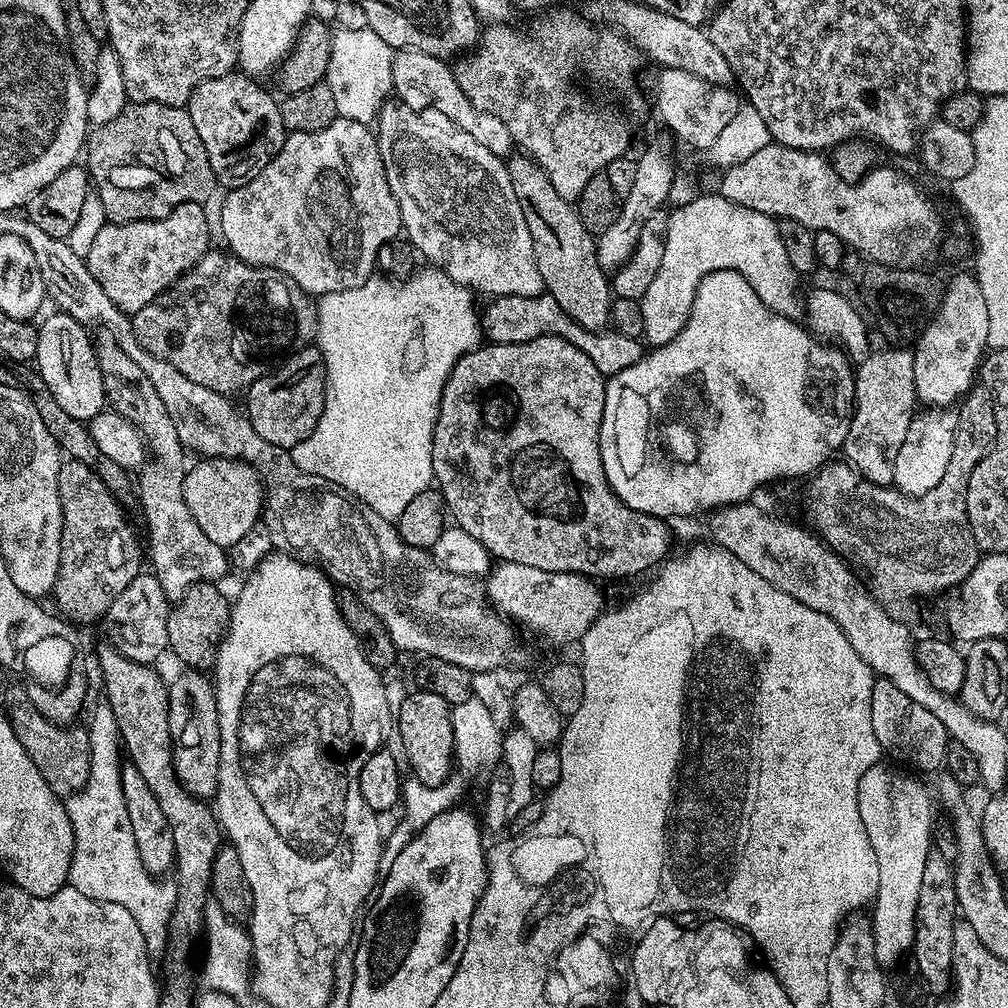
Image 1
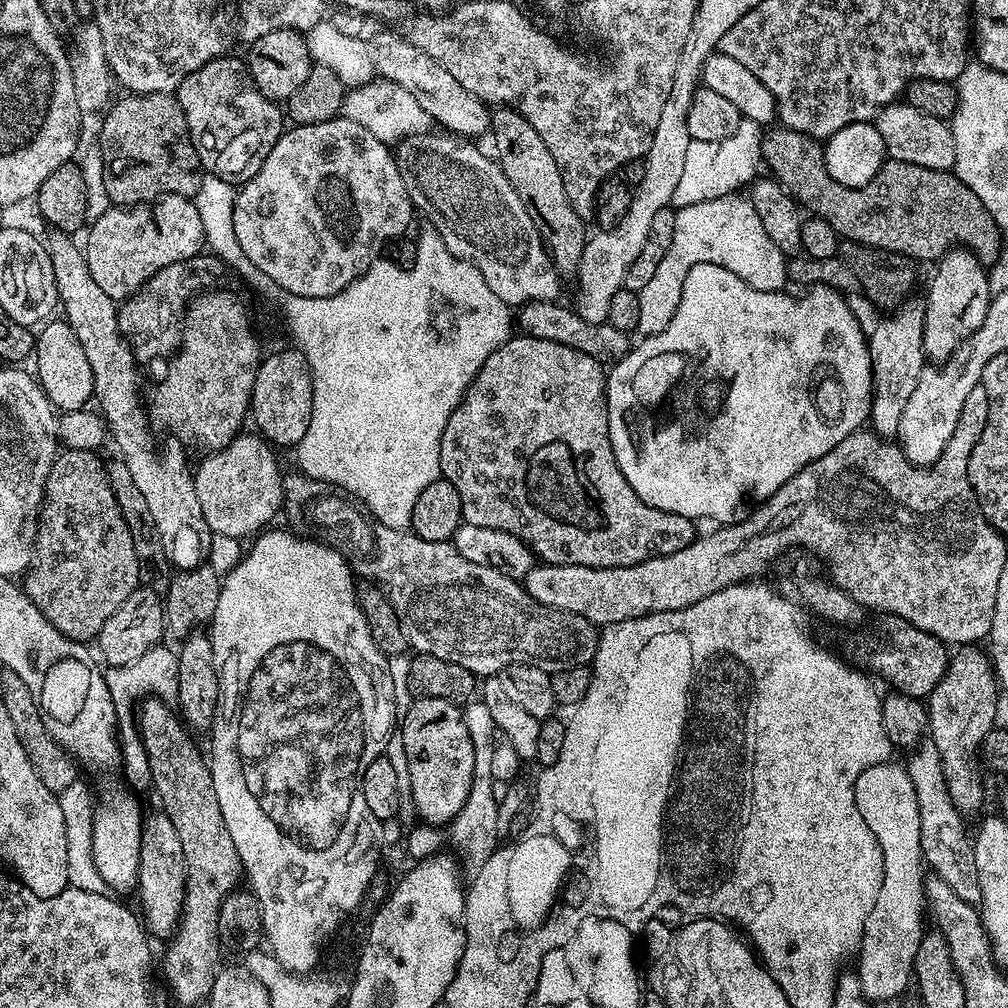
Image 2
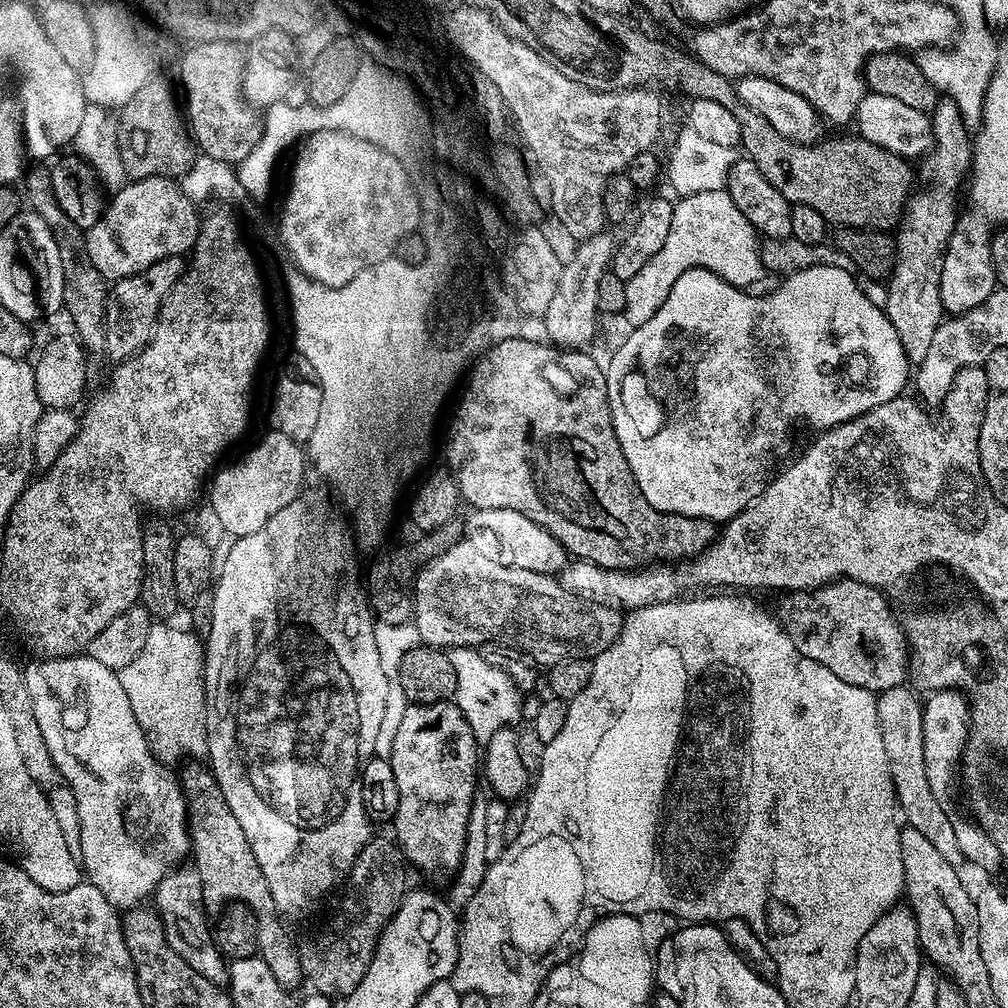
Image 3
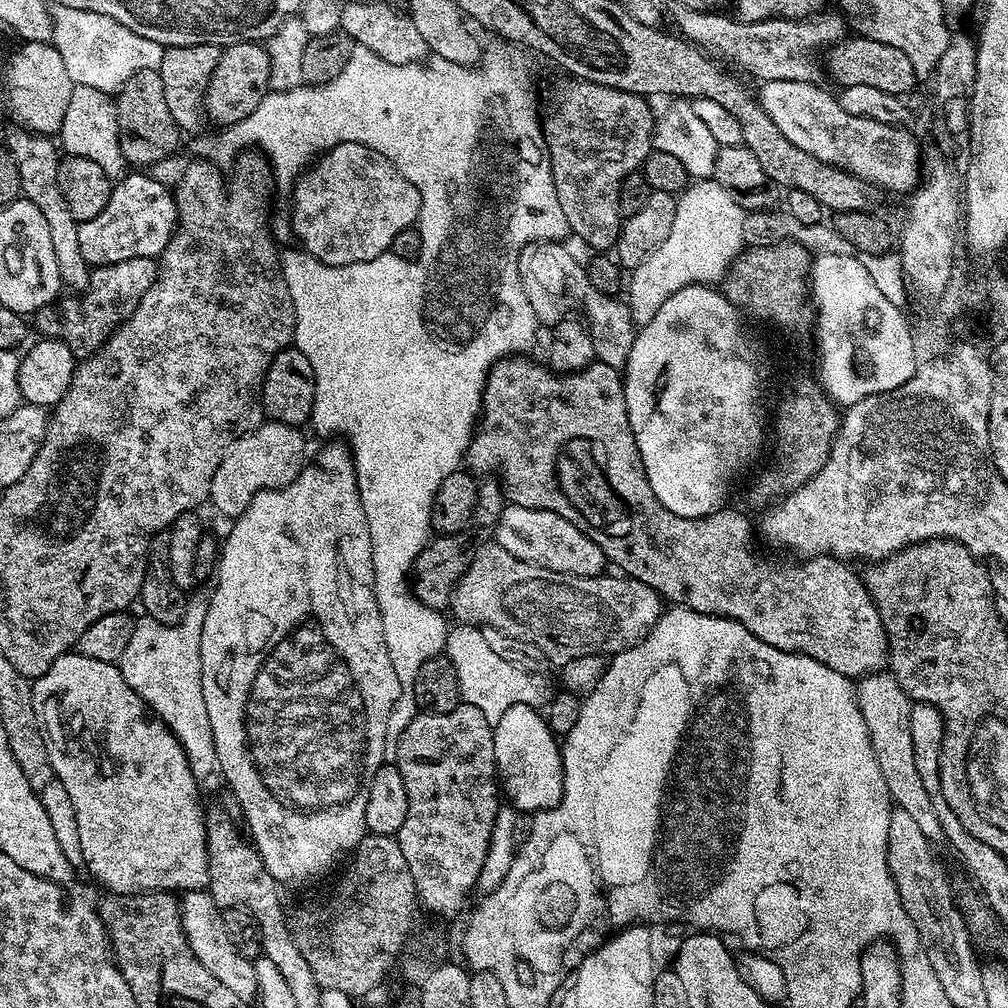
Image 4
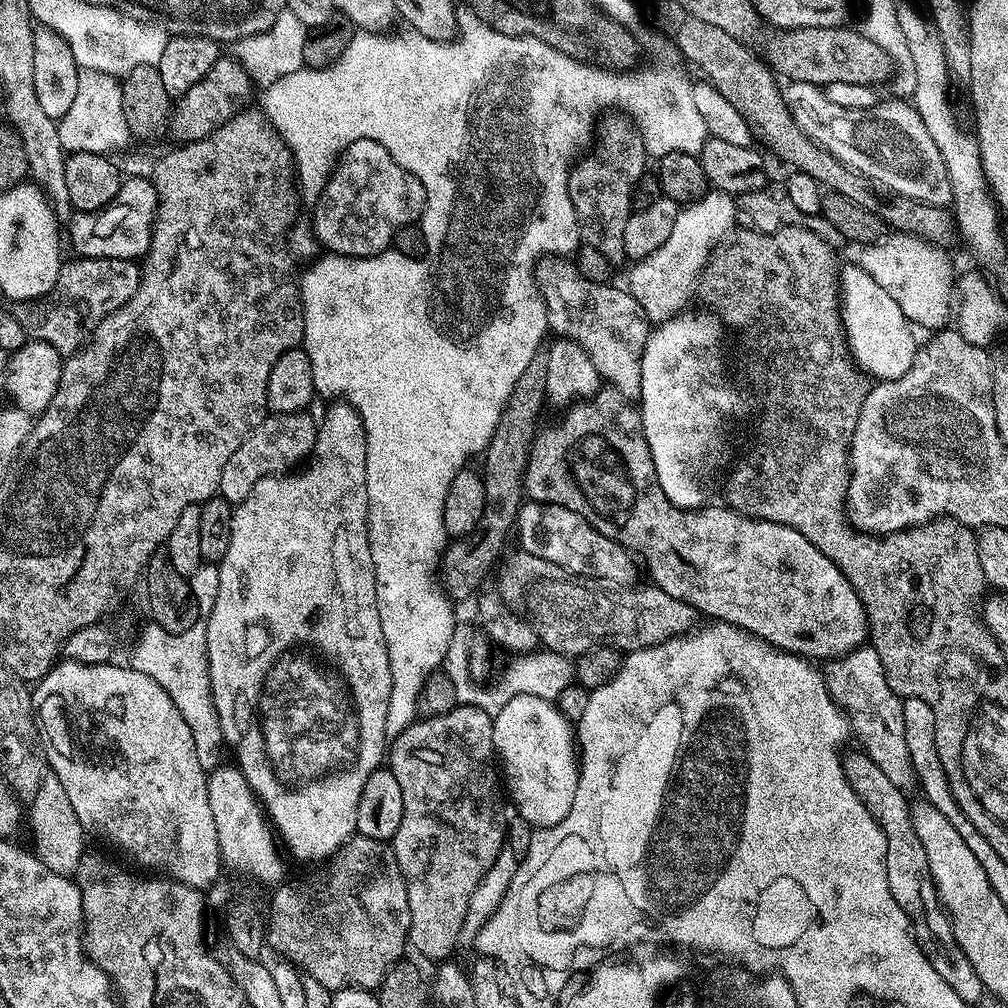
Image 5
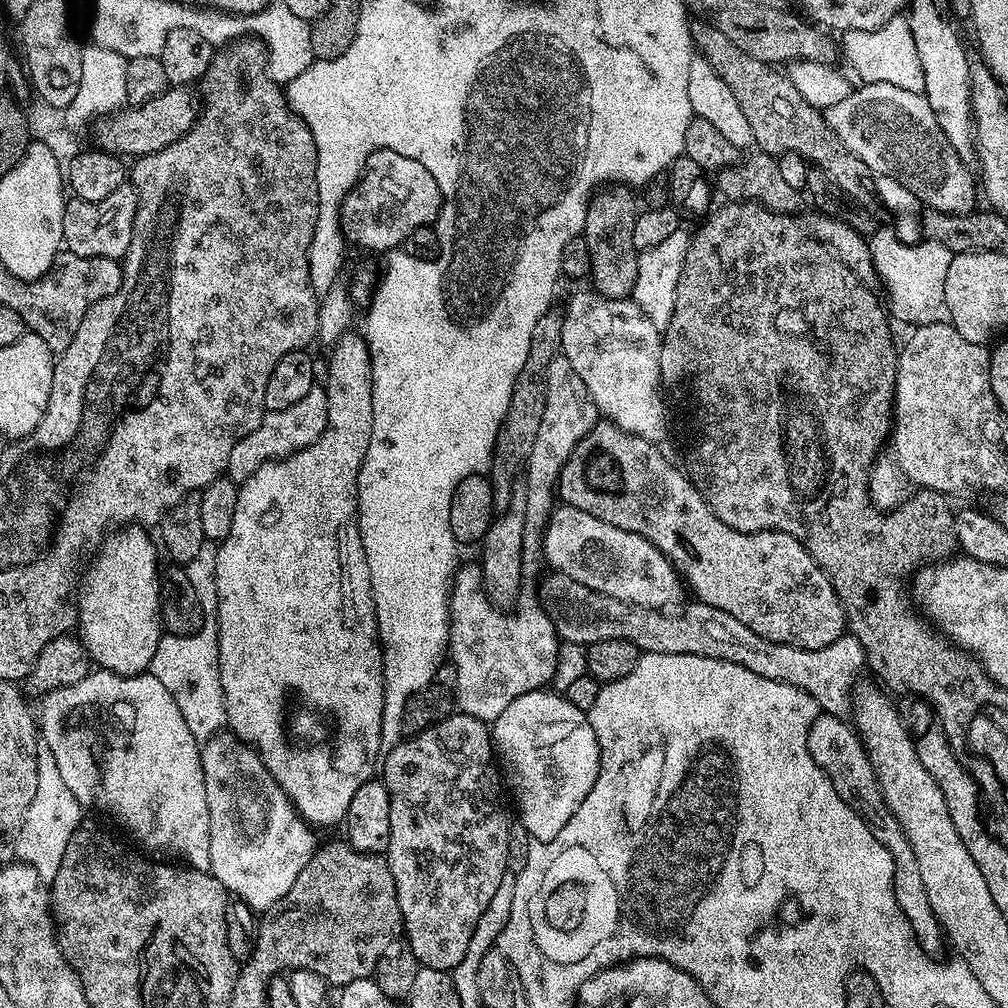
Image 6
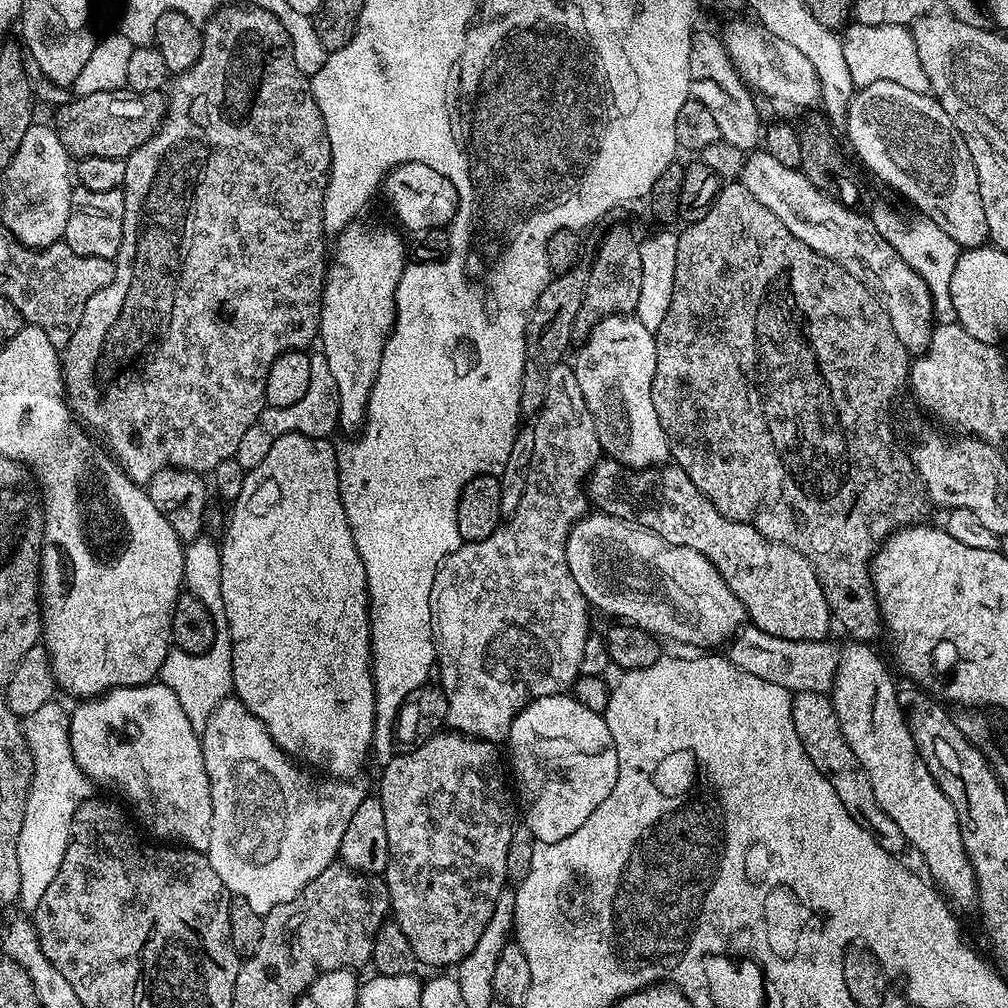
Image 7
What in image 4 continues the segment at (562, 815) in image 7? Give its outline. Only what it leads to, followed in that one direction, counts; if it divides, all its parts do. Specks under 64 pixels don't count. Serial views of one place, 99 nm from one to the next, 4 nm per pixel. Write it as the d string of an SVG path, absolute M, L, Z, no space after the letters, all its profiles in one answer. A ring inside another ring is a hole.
M528 705L511 706L494 725L492 737L498 784L507 803L515 808L517 813L535 814L544 812L547 808L555 808L564 793L564 761L558 737L548 729L543 715Z

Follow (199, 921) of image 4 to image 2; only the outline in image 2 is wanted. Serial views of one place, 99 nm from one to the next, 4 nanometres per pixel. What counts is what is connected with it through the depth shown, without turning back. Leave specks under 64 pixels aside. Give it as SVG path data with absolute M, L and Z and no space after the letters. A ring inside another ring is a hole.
M156 810L144 821L144 833L140 839L140 878L138 893L144 907L142 920L147 931L161 942L167 941L177 931L180 914L184 910L184 883L186 866L182 858L182 842L174 830L170 818L163 810ZM172 932L172 933L171 933ZM156 935L156 936L155 936Z

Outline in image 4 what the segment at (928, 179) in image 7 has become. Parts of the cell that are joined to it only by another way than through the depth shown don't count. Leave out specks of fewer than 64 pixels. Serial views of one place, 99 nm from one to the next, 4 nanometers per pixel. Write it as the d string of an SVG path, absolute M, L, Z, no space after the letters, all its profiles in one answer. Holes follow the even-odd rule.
M765 80L759 85L758 99L762 110L798 146L798 150L806 150L806 154L814 154L827 164L834 164L837 168L847 168L858 178L870 181L877 189L889 188L892 192L908 194L921 183L922 156L920 160L920 144L912 132L907 132L907 127L878 122L874 118L862 118L858 114L846 114L839 99L835 95L823 92L820 84L807 84L806 82L790 82L789 80Z

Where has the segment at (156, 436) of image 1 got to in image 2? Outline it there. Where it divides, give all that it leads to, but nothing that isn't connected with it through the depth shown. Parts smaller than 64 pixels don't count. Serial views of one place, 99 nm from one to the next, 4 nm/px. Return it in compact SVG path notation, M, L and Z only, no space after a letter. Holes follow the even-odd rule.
M53 231L51 235L46 245L50 262L53 263L58 304L61 309L64 307L63 319L68 321L70 330L74 330L90 362L90 374L94 374L92 394L95 407L107 424L111 439L116 439L119 459L126 462L135 484L146 498L154 526L158 526L158 538L162 538L166 558L176 570L197 568L209 559L208 551L212 548L214 534L206 518L202 518L196 482L190 464L188 468L188 460L184 457L185 445L175 438L168 438L164 452L156 452L156 440L152 437L154 428L142 392L140 396L140 372L136 369L138 361L132 353L132 345L120 333L116 317L117 301L112 300L110 294L105 294L98 282L94 282L94 274L90 274L81 245L76 245L72 241L75 239L67 232Z

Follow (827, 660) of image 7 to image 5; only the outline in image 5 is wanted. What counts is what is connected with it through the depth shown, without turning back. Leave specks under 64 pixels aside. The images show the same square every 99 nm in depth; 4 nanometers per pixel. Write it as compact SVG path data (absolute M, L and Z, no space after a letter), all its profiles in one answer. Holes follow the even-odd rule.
M516 550L504 566L498 591L513 612L521 613L530 622L537 641L547 651L575 658L600 644L619 648L624 654L637 652L683 637L696 628L698 613L694 606L670 598L670 594L658 587L647 587L617 590L612 586L601 586L573 576L562 566L546 562L546 558ZM861 646L852 652L847 652L844 656L829 659L825 664L828 665L824 670L822 668L824 684L836 707L847 716L851 735L860 739L859 747L875 762L878 770L882 770L882 774L886 774L886 778L894 782L894 786L907 789L908 783L913 783L914 773L910 750L906 750L906 722L904 721L906 704L898 694L894 694L894 690L890 690L890 682L886 682L886 674L882 670L882 662L878 654L871 646Z

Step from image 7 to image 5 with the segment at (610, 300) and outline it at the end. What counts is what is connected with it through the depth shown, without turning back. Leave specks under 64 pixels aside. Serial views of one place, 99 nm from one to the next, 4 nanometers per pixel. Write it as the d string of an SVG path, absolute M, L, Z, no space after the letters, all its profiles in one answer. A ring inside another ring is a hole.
M614 116L598 132L592 156L581 159L573 167L568 179L570 198L576 207L576 221L580 223L580 239L602 250L609 263L625 263L624 239L626 222L632 217L632 195L638 178L646 171L646 153L637 127L628 118ZM604 128L604 129L603 129ZM600 140L600 142L599 142ZM584 160L584 161L583 161Z

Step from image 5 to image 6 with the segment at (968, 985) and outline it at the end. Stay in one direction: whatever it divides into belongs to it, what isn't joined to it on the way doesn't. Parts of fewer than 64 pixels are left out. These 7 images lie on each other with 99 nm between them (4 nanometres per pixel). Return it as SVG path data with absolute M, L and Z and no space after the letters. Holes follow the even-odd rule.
M821 714L810 726L808 745L810 758L814 758L814 762L818 762L818 766L828 775L842 802L849 804L855 815L867 820L868 831L874 834L874 838L878 838L878 842L882 842L882 846L886 846L886 850L890 850L890 858L894 858L896 904L909 920L913 934L924 951L932 957L939 957L940 951L946 948L944 929L934 910L930 910L930 898L926 898L926 885L922 883L922 870L918 867L918 858L914 858L910 838L906 838L898 818L894 818L886 806L876 771L868 761L864 744L855 727L847 719Z

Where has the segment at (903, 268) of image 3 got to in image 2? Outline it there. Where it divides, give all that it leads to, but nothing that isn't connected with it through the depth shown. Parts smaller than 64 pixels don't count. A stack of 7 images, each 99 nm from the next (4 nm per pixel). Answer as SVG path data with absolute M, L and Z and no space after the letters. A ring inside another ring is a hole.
M909 298L891 314L885 315L877 329L867 337L868 353L872 359L872 414L871 431L885 438L892 438L900 431L902 410L918 386L918 378L924 373L924 305L916 298Z

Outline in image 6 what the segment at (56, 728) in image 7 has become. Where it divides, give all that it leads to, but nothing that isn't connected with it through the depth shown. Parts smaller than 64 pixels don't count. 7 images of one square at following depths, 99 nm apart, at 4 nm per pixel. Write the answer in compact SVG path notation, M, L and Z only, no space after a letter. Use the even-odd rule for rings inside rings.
M47 750L38 754L38 790L30 802L24 815L24 825L20 835L16 837L14 852L23 863L30 865L45 882L50 882L58 874L58 866L62 866L62 854L66 854L66 842L81 827L82 809L78 798L70 794L66 782L62 782L62 774L58 772L58 762L52 760Z

